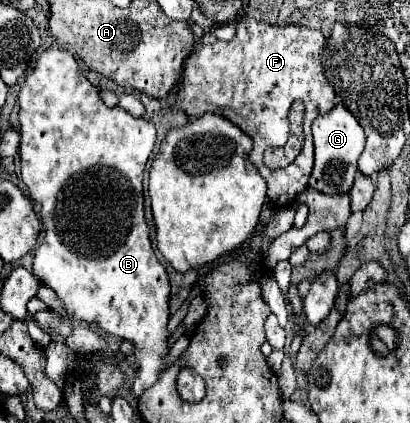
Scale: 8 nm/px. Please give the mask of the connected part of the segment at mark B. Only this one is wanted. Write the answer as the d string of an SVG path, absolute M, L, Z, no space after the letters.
M49 48L39 56L35 70L21 86L19 106L21 178L31 198L41 202L41 222L45 226L45 238L33 256L33 274L41 284L55 290L71 318L85 324L95 322L107 334L133 342L138 369L131 392L139 398L155 384L167 356L169 278L149 242L141 188L143 170L157 138L155 126L121 108L107 108L99 98L99 88L81 74L75 58L57 48Z

